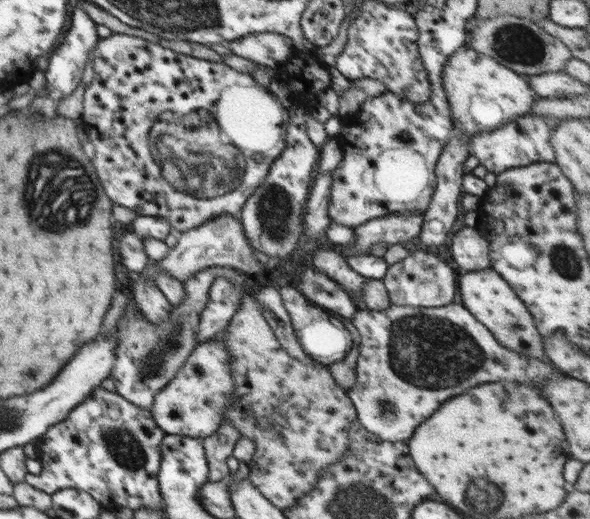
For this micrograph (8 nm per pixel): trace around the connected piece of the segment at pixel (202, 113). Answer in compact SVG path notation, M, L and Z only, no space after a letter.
M113 33L99 40L94 53L95 78L84 93L82 124L95 142L96 154L91 159L93 168L103 185L106 195L116 205L128 207L137 216L163 217L168 220L173 232L178 234L186 229L194 229L221 215L229 213L240 220L243 205L268 175L272 162L284 151L286 135L291 117L287 107L266 87L260 85L250 74L231 69L224 62L212 62L164 49L156 42L146 41L133 35Z

